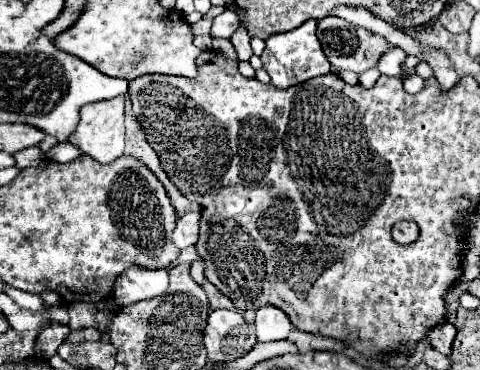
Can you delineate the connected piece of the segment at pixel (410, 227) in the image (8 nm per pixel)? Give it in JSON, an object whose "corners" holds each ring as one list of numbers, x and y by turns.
{"corners":[[398,222,392,228,392,238,398,244,412,244,412,242,416,242,418,236,419,228,414,222]]}

